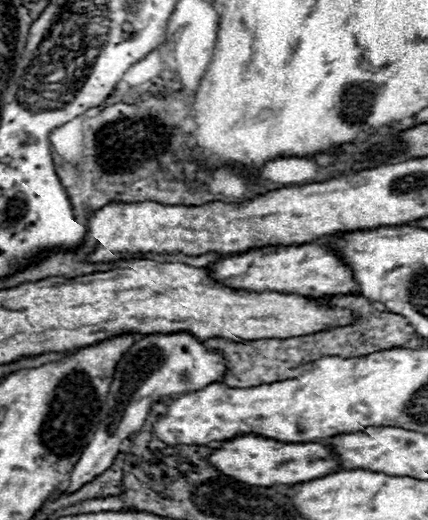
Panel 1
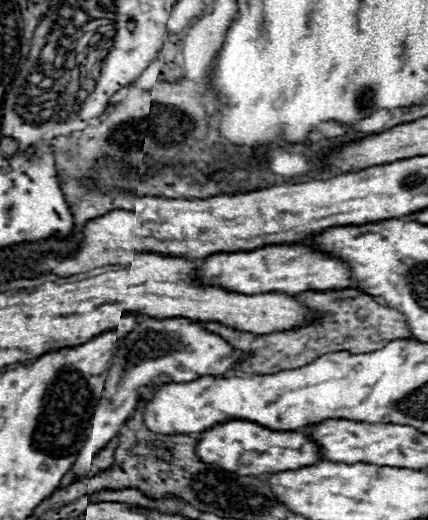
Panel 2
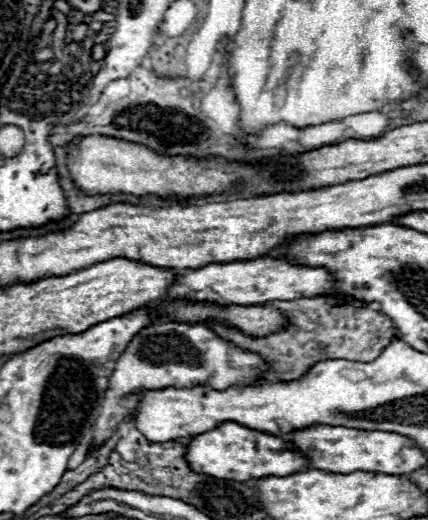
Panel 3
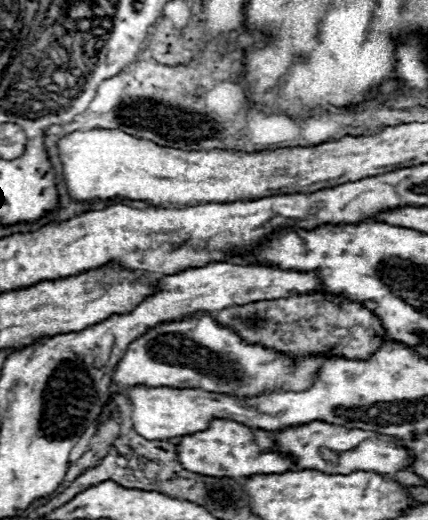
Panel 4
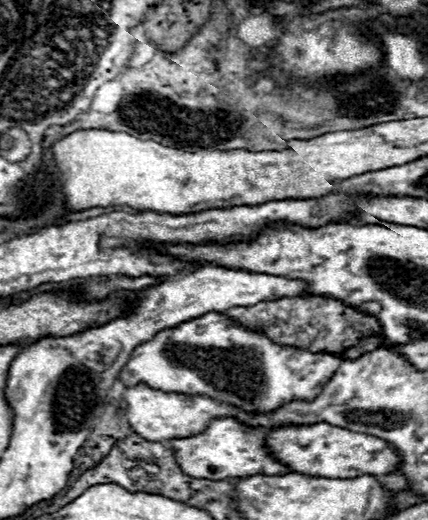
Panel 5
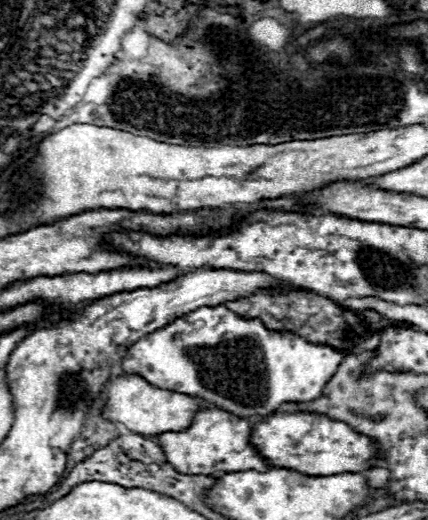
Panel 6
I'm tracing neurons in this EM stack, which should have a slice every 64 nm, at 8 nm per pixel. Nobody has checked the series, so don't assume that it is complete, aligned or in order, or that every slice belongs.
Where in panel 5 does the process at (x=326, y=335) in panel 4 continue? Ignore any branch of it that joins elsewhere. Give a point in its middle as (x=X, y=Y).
(x=321, y=324)

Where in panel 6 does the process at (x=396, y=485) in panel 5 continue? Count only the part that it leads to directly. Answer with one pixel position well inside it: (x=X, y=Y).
(x=377, y=477)

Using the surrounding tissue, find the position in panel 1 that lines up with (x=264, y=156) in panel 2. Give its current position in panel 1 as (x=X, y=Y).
(x=257, y=160)

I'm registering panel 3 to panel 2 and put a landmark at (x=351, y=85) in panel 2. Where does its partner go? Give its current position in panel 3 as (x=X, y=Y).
(x=350, y=92)

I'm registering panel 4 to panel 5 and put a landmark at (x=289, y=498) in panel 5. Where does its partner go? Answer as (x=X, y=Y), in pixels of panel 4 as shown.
(x=285, y=494)

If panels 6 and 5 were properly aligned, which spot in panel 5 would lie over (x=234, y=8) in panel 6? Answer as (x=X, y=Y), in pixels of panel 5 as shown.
(x=230, y=4)

